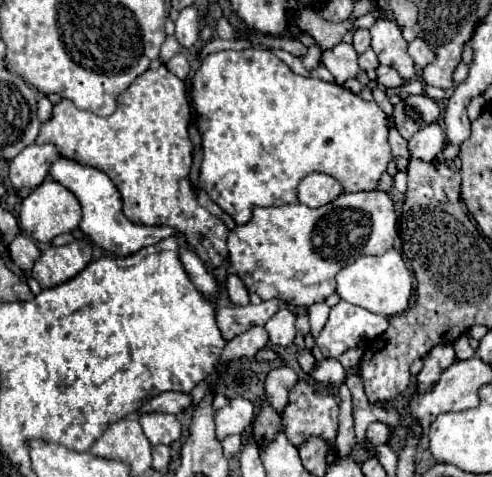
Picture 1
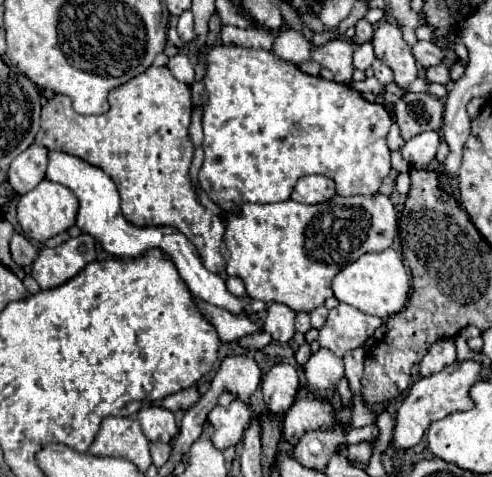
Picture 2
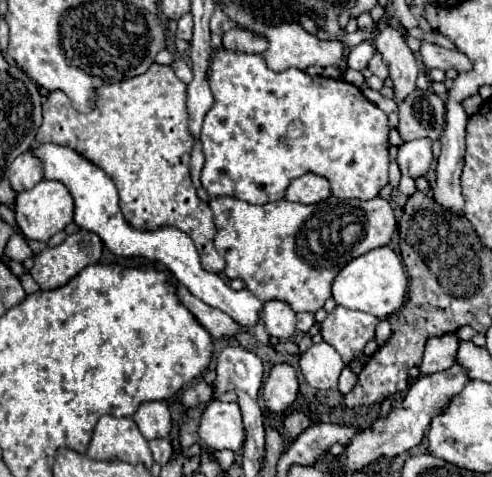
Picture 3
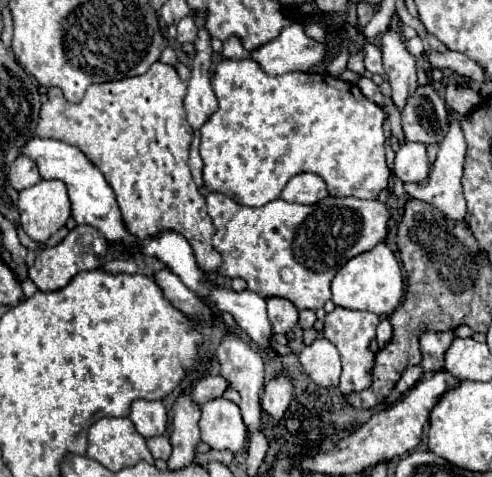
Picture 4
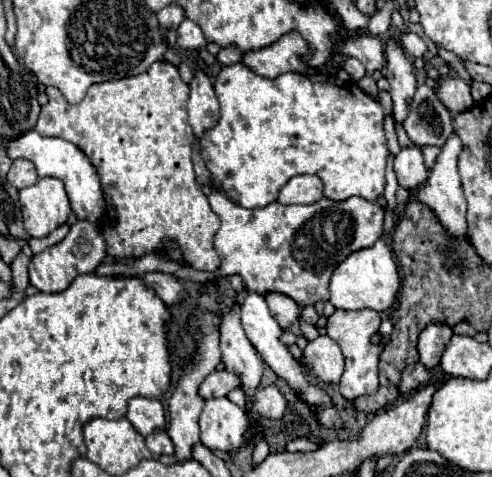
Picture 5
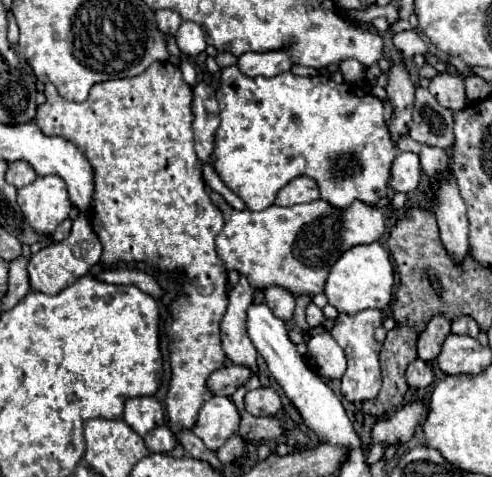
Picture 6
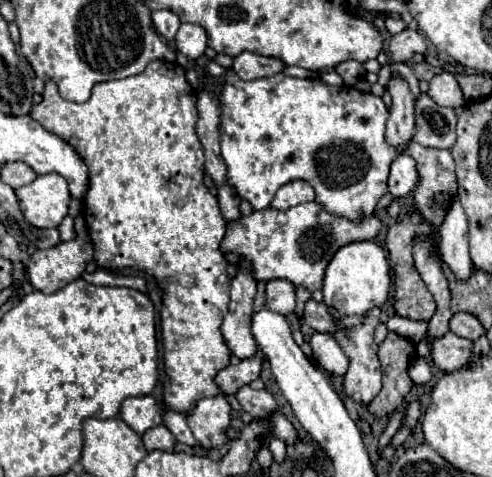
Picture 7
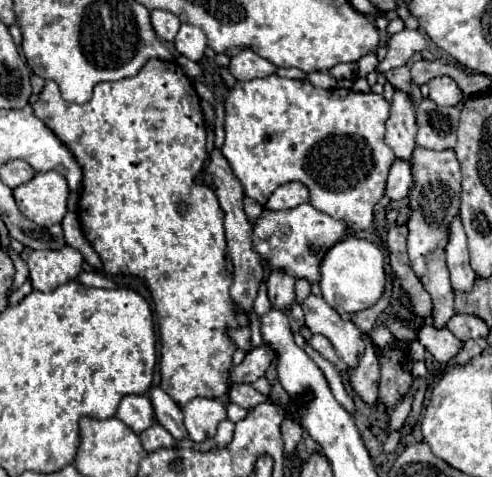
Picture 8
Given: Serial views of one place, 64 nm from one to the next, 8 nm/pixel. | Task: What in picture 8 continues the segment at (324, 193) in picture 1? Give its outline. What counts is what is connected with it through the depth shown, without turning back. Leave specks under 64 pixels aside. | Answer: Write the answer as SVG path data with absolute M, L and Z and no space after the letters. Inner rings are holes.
M288 182L282 184L274 190L274 194L268 198L266 206L268 210L290 210L296 208L298 204L304 204L310 200L310 192L304 184L300 182Z

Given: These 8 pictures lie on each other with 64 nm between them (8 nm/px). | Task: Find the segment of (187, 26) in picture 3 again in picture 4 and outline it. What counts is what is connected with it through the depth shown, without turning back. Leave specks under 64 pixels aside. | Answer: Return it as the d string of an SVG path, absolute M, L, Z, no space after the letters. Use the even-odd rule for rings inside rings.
M184 16L180 22L178 22L178 36L176 40L180 44L184 42L194 42L196 40L196 24L194 24L194 18L192 16Z

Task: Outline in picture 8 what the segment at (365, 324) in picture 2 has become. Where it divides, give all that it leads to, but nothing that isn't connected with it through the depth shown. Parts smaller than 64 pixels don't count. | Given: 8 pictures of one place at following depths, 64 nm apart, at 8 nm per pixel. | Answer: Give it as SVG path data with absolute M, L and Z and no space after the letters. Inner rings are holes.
M368 334L364 336L364 344L366 350L358 360L356 368L348 370L348 378L350 378L350 386L352 390L370 406L376 404L378 398L378 378L380 378L380 366L378 366L378 356L374 352L374 344L370 340Z

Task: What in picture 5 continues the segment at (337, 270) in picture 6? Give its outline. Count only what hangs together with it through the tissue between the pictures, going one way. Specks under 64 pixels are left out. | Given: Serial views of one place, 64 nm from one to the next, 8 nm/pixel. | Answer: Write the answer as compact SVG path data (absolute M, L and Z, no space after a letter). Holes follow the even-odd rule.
M387 210L384 218L383 236L370 248L358 250L354 254L350 254L332 274L330 280L330 302L334 304L334 308L342 308L342 310L362 310L362 308L370 308L376 312L384 312L388 310L394 302L396 302L396 294L400 290L400 274L394 262L394 256L390 252L390 248L386 246L384 238L392 231L395 223L393 213Z

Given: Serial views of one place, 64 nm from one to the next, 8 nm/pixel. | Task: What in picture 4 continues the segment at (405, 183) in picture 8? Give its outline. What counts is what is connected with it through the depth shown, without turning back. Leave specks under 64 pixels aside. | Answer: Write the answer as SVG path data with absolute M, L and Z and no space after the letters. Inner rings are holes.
M404 142L394 158L394 172L402 182L424 182L430 172L426 144Z

